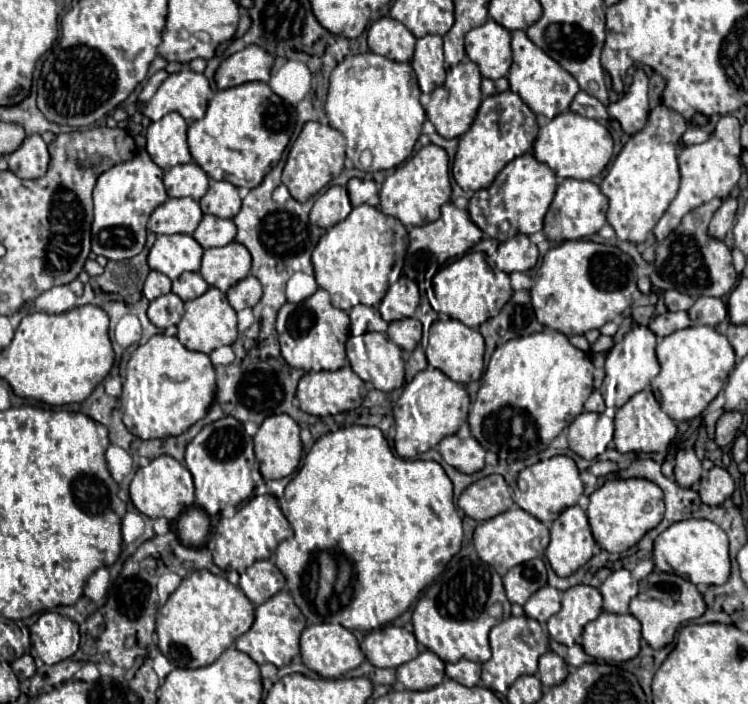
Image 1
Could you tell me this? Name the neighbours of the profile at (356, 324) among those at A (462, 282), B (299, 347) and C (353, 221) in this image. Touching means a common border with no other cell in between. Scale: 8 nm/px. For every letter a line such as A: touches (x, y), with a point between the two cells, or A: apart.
A: apart
B: touches (348, 323)
C: touches (362, 304)

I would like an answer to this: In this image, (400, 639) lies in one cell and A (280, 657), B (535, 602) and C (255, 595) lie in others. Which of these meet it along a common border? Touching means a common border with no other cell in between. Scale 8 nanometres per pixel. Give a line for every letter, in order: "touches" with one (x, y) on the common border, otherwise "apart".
A: apart
B: apart
C: apart

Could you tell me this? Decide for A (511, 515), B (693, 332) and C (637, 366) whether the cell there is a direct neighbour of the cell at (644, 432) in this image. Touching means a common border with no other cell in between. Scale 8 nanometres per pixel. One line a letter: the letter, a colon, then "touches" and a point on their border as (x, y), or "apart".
A: apart
B: touches (661, 407)
C: touches (633, 395)

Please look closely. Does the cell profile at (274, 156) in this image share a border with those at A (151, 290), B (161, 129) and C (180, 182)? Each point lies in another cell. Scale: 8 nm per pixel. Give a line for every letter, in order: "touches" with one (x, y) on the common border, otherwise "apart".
A: apart
B: touches (187, 142)
C: touches (202, 169)

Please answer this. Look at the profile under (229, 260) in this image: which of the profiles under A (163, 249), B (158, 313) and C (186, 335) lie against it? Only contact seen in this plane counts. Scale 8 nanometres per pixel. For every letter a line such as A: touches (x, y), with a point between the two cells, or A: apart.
A: touches (200, 260)
B: apart
C: touches (218, 288)

